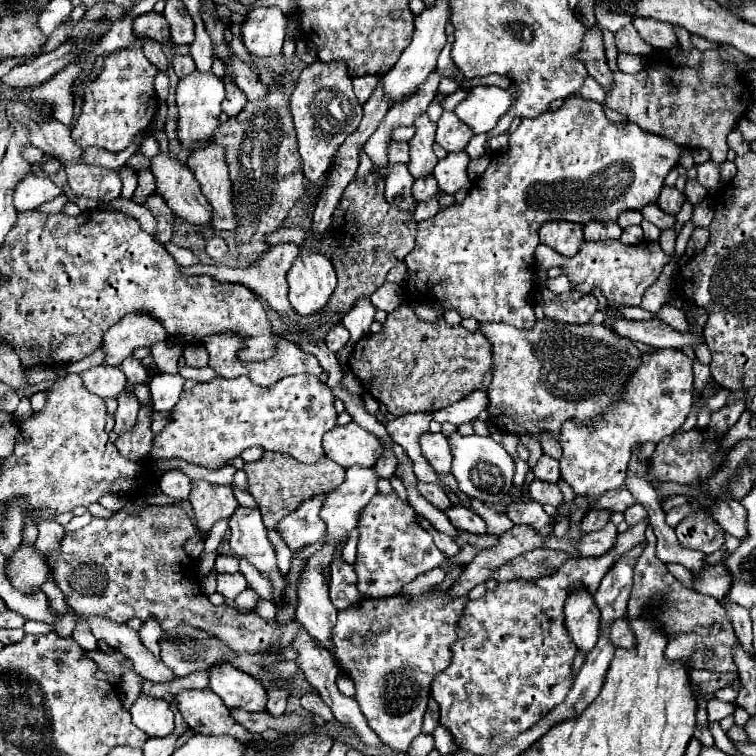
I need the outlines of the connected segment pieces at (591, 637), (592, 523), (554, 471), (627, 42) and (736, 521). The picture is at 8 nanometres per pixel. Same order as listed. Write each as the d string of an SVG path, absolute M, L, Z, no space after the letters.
M577 587L571 591L565 605L565 623L579 649L587 653L595 647L601 631L601 613L589 589Z
M587 511L587 515L583 515L579 529L581 533L591 533L591 531L599 531L607 521L609 521L611 513L609 511Z
M541 455L541 459L537 461L537 465L531 471L533 471L535 479L555 483L559 479L559 461L557 459L551 459L547 455Z
M627 25L627 27L623 27L615 33L615 45L621 53L637 53L637 55L643 55L643 57L647 57L653 51L653 47L647 45L639 37L635 27L631 27L631 25Z
M721 501L711 507L715 521L733 537L747 537L747 511L737 501Z

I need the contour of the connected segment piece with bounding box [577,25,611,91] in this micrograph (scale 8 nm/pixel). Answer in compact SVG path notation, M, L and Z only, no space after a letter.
M593 25L587 29L585 37L583 37L583 47L577 53L577 57L585 63L587 71L591 77L597 79L597 83L609 91L611 87L611 71L607 67L605 61L605 47L603 47L603 33L599 29L599 25Z

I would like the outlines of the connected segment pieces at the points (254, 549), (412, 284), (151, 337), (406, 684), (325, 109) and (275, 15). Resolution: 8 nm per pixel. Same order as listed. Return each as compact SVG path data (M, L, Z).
M237 507L237 511L231 515L229 519L229 531L231 531L231 537L229 537L229 545L231 545L231 551L239 557L239 559L247 559L265 579L271 581L273 585L273 603L277 607L283 607L285 605L285 587L287 587L287 575L283 575L277 567L277 555L275 555L275 549L273 545L269 543L267 539L267 533L265 533L265 525L261 521L261 513L257 509L245 509L245 507Z
M571 95L563 101L561 109L557 111L551 111L551 113L543 113L535 119L521 119L521 125L511 133L511 139L509 139L509 149L503 151L503 153L497 153L493 155L487 171L485 171L485 179L479 179L473 189L467 193L467 197L463 199L463 203L451 203L449 207L445 207L443 211L437 213L435 217L431 219L425 219L421 223L417 223L417 241L415 241L415 249L405 257L405 265L407 265L407 279L405 279L405 295L407 299L413 299L413 301L419 301L419 303L441 303L445 311L449 309L457 309L459 315L463 319L477 319L479 323L507 323L507 325L513 325L517 329L531 329L535 323L537 323L537 317L535 317L535 305L531 305L529 301L529 295L533 295L533 291L537 289L537 283L533 281L535 279L535 269L533 269L533 251L537 247L537 233L539 233L539 227L545 223L545 221L551 221L551 219L567 219L567 221L577 221L577 223L587 223L591 219L617 219L617 215L625 209L635 209L639 211L641 207L645 207L647 203L653 203L657 201L659 193L661 193L661 187L663 187L663 181L667 177L667 173L677 165L679 157L683 153L683 147L675 145L671 139L663 137L663 135L653 135L649 131L641 131L641 127L633 125L633 123L611 123L607 117L605 117L605 111L603 111L603 105L597 103L597 101L589 101L581 95Z
M135 311L131 315L125 315L105 333L103 339L103 349L107 353L105 365L119 367L123 359L133 355L133 349L149 347L165 339L167 331L163 323L153 315L147 315L147 311Z
M431 587L427 589L425 593L421 593L419 597L417 595L391 595L391 597L379 597L379 599L361 599L357 603L353 603L351 607L339 611L337 615L337 623L335 627L331 629L331 641L333 641L333 649L329 651L331 657L337 661L339 669L343 675L347 675L353 683L355 683L355 689L357 689L357 703L363 711L363 715L367 717L369 721L369 727L379 735L379 739L391 747L391 749L397 749L397 751L407 751L407 747L411 745L411 741L421 733L421 723L423 723L423 715L427 711L427 701L429 701L429 695L431 695L431 683L433 679L443 673L449 665L451 665L451 659L453 659L453 651L451 651L451 645L459 639L459 621L463 617L463 611L469 603L469 597L451 597L449 591L439 591L437 587Z
M315 61L307 65L301 71L291 93L291 115L297 131L299 155L303 159L303 173L311 183L317 183L331 167L333 155L339 145L357 129L359 119L363 115L363 109L353 93L347 65L339 61Z
M259 7L247 13L241 37L249 53L257 57L281 55L285 41L285 15L277 7Z

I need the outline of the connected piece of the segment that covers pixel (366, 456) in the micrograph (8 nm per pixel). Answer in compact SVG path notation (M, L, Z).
M357 423L345 427L333 427L323 437L325 455L341 467L361 465L373 467L375 461L383 455L383 443Z

